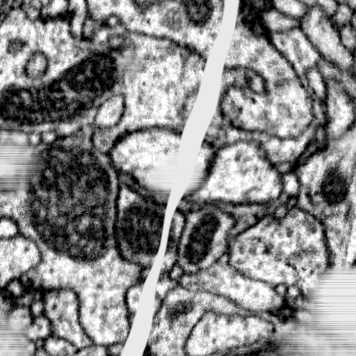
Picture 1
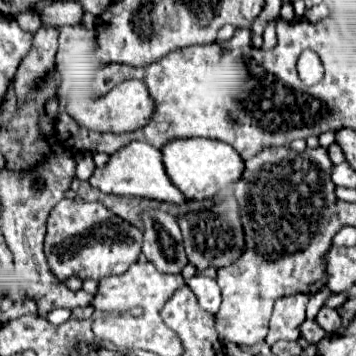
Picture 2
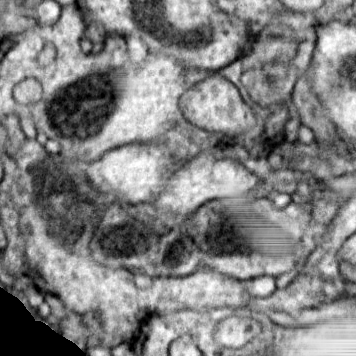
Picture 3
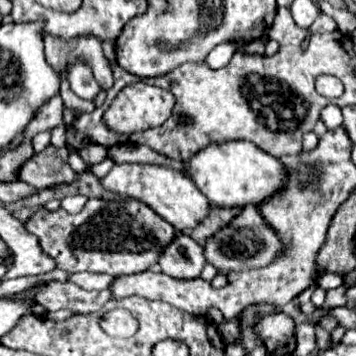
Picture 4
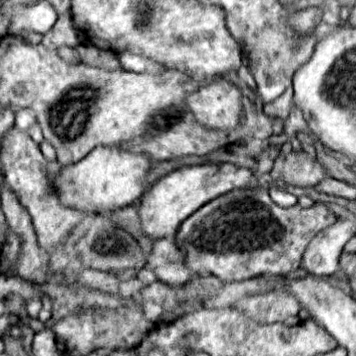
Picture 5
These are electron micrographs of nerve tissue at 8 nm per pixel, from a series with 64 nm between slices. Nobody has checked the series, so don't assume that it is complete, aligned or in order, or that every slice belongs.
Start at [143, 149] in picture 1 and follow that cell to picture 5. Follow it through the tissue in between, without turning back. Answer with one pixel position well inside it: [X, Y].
[106, 179]

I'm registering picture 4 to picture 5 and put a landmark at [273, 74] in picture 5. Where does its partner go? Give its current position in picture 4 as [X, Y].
[83, 76]

